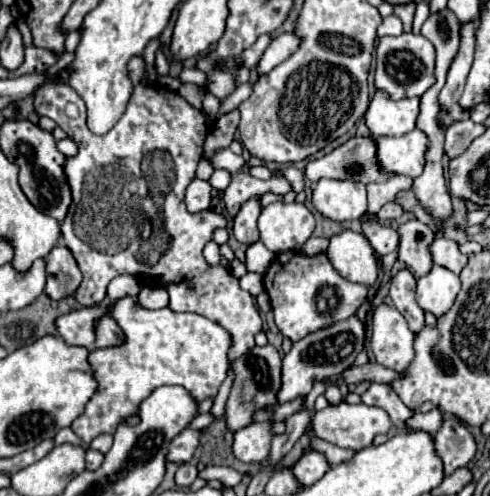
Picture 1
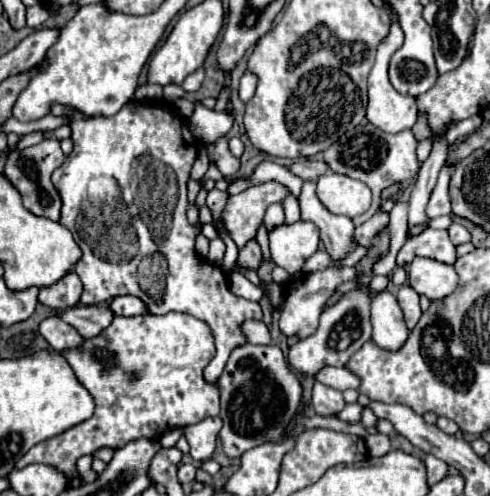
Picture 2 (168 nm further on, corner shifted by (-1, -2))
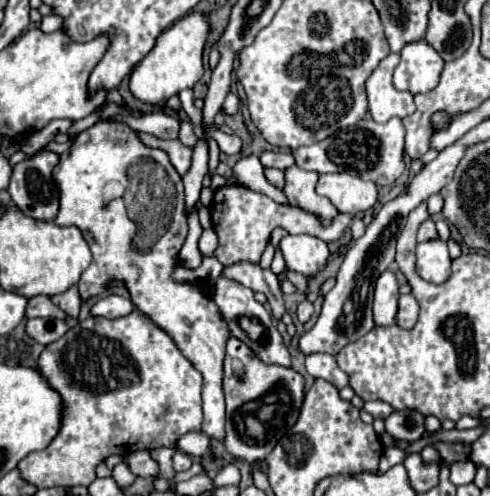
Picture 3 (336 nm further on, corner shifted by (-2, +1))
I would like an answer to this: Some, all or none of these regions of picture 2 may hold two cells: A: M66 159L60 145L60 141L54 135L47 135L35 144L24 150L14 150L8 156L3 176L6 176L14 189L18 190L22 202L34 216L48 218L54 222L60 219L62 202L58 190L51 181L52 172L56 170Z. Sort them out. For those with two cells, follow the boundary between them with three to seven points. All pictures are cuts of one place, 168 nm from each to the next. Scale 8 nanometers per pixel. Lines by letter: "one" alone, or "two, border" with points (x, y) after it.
A: one

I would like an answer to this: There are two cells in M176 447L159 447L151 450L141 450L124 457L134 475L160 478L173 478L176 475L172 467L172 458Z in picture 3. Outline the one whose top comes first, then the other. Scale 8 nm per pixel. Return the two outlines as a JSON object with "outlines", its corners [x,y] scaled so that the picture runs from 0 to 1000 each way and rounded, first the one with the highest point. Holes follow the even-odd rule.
{"outlines":[[[[324,901],[306,907],[308,923],[318,925],[324,933],[327,964],[353,964],[359,958],[351,942],[351,923],[359,913],[359,901]]],[[[306,907],[276,909],[253,921],[253,927],[273,958],[292,964],[327,960],[324,933],[318,931],[318,925],[308,923]]]]}

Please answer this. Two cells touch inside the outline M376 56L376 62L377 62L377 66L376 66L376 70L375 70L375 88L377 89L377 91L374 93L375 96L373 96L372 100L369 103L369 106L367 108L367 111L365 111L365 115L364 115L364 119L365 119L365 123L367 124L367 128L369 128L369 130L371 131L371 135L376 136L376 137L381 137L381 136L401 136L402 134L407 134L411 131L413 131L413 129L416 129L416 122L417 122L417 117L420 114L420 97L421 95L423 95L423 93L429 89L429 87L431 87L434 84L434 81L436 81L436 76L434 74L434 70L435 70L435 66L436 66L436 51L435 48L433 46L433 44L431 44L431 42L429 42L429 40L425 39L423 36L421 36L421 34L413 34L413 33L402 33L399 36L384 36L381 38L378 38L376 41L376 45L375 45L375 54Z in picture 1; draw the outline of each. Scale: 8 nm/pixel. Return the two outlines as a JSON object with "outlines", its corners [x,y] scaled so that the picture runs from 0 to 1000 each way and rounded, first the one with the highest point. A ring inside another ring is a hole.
{"outlines":[[[[820,67],[814,73],[771,77],[765,91],[767,141],[765,177],[790,192],[792,200],[814,204],[827,198],[859,196],[890,163],[890,103],[859,69]]],[[[767,183],[763,190],[741,236],[757,272],[818,274],[849,260],[851,236],[857,230],[857,196],[806,204],[792,200],[780,183]]]]}

